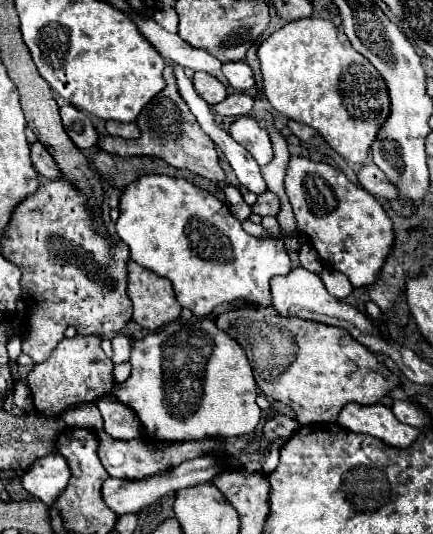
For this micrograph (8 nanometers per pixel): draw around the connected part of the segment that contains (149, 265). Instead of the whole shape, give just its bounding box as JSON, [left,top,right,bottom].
[117,174,291,318]

